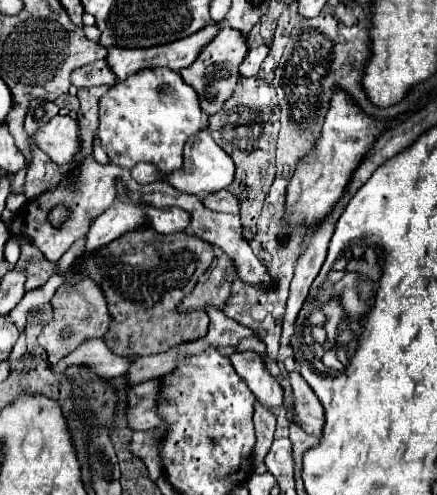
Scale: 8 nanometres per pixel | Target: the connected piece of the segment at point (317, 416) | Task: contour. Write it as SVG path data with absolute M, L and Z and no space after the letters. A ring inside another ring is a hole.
M293 371L289 373L289 381L295 393L295 413L293 421L309 435L321 437L323 435L323 423L325 423L325 411L319 399L315 397L315 391L305 383L305 379Z

